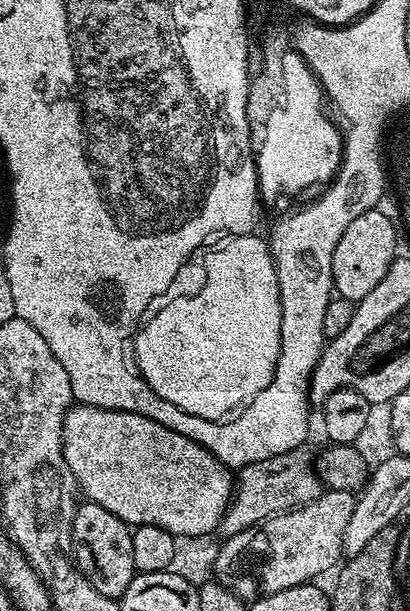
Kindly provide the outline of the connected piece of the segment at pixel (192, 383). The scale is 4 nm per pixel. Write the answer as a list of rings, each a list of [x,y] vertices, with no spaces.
[[[233,234],[188,257],[174,276],[166,297],[134,335],[136,363],[146,384],[162,400],[170,400],[170,404],[190,416],[218,422],[235,415],[270,384],[276,371],[280,359],[282,278],[272,259],[271,245],[258,235]]]

